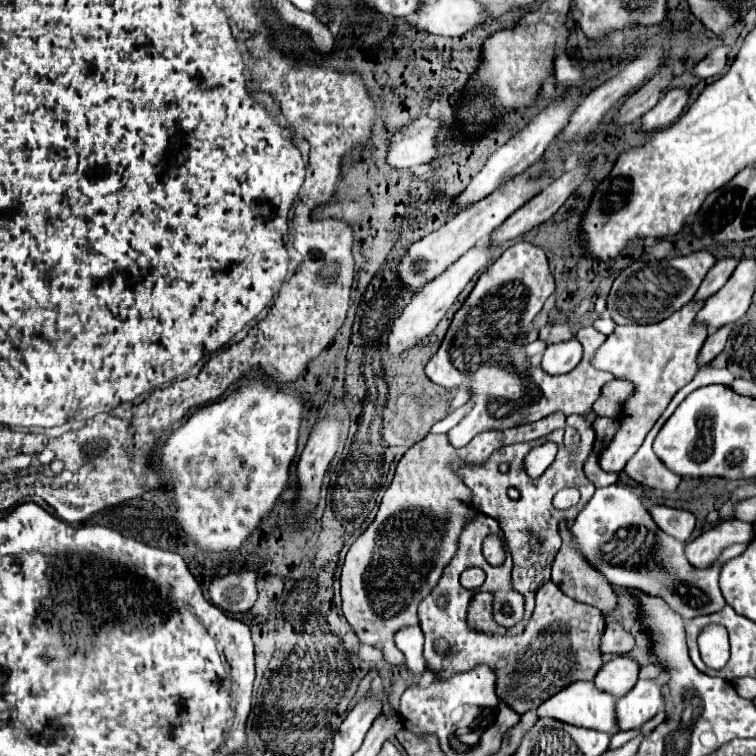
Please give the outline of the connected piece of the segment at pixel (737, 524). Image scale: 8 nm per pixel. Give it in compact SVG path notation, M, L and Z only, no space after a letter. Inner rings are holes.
M726 519L720 525L704 531L700 537L686 545L686 557L696 567L704 568L710 561L718 559L724 547L732 543L750 543L754 539L754 529L750 523L740 519Z

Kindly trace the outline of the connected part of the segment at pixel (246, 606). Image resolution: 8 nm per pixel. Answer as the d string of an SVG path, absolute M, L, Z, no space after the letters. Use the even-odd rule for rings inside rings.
M242 571L230 573L226 577L218 577L210 585L210 601L228 613L246 613L258 599L256 589L256 573Z

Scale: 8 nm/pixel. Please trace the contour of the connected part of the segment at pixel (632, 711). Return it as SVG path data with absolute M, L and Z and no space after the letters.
M640 679L630 693L618 699L616 717L620 721L622 731L642 727L664 707L662 687L664 685L656 679Z

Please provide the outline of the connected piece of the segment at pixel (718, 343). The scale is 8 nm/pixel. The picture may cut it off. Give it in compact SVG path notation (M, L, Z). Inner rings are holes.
M724 325L724 327L716 329L712 335L708 335L704 347L700 349L700 365L708 365L708 363L724 349L726 339L728 339L728 335L732 333L732 327L734 327L734 325Z

